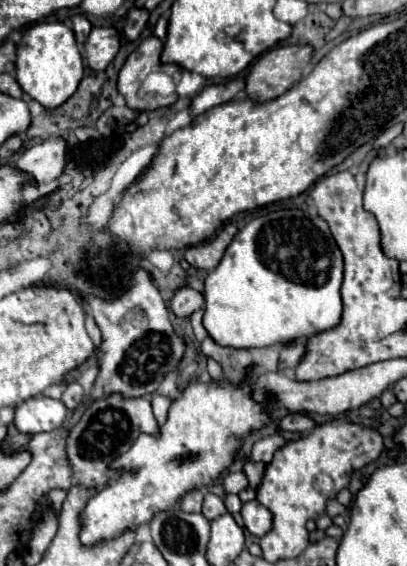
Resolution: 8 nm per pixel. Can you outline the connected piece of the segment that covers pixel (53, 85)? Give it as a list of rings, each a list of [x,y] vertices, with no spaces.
[[[36,23],[22,33],[22,41],[16,45],[16,81],[30,99],[46,109],[60,107],[76,91],[82,73],[84,65],[72,29],[64,23]]]

